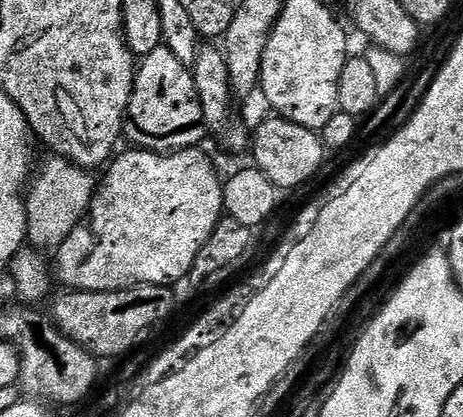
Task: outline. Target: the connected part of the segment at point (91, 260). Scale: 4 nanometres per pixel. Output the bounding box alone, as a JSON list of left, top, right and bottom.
[52,147,224,292]

